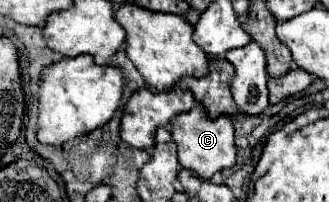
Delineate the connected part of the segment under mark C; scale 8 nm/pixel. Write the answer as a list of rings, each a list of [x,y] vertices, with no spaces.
[[[196,103],[190,111],[176,115],[170,121],[170,133],[178,147],[178,163],[198,175],[200,179],[210,179],[216,171],[228,169],[236,163],[236,145],[234,145],[234,127],[226,115],[208,119],[204,107]]]

